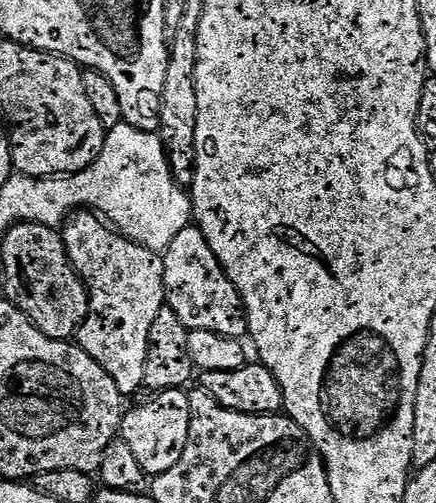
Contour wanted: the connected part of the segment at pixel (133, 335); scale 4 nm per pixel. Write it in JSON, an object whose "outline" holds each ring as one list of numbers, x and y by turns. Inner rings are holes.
{"outline":[[76,212,63,223,64,247,84,285,88,288,88,315,78,331,78,344,118,384,121,394,131,396,144,385,150,328,154,316,166,305,164,263,155,250,139,246,117,232,95,212]]}

